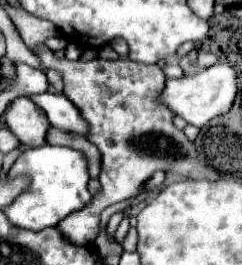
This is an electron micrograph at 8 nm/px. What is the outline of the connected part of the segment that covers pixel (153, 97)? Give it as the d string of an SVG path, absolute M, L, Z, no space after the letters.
M36 46L34 54L46 70L56 70L64 80L64 96L68 96L88 120L92 140L102 152L102 172L100 172L100 192L92 198L88 206L64 218L58 228L70 242L86 246L94 242L100 232L100 214L110 204L122 202L136 196L138 188L152 178L154 172L174 172L186 178L206 178L218 180L220 174L212 168L200 164L194 144L186 138L182 130L174 126L174 112L160 102L166 76L158 64L144 66L128 58L120 60L76 60L56 58L46 46Z

